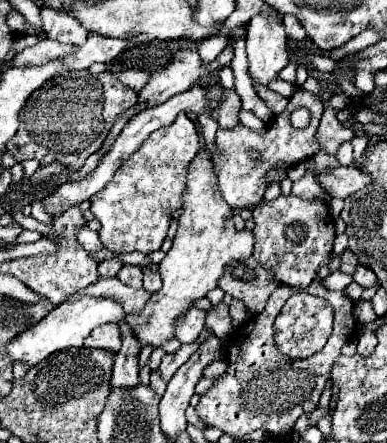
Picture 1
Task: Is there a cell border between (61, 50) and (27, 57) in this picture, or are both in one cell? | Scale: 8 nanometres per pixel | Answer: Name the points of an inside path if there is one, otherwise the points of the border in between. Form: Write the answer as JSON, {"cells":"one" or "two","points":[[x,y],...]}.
{"cells":"one","points":[[44,50]]}

